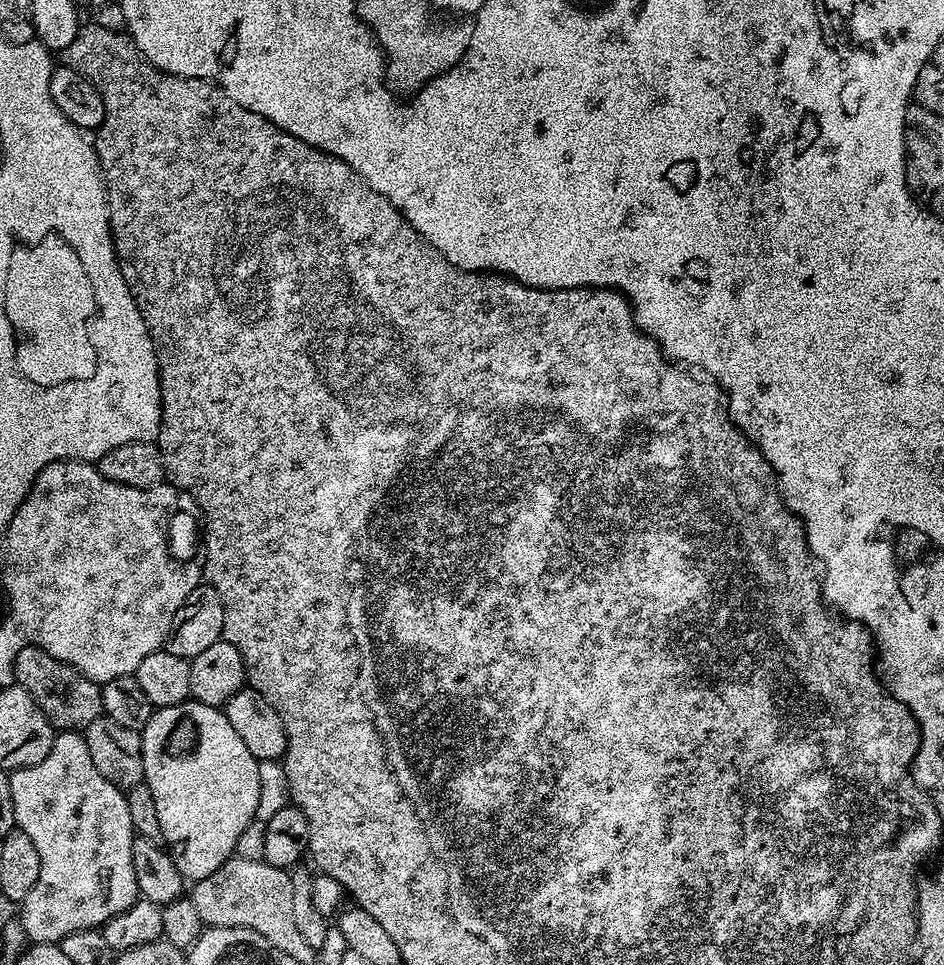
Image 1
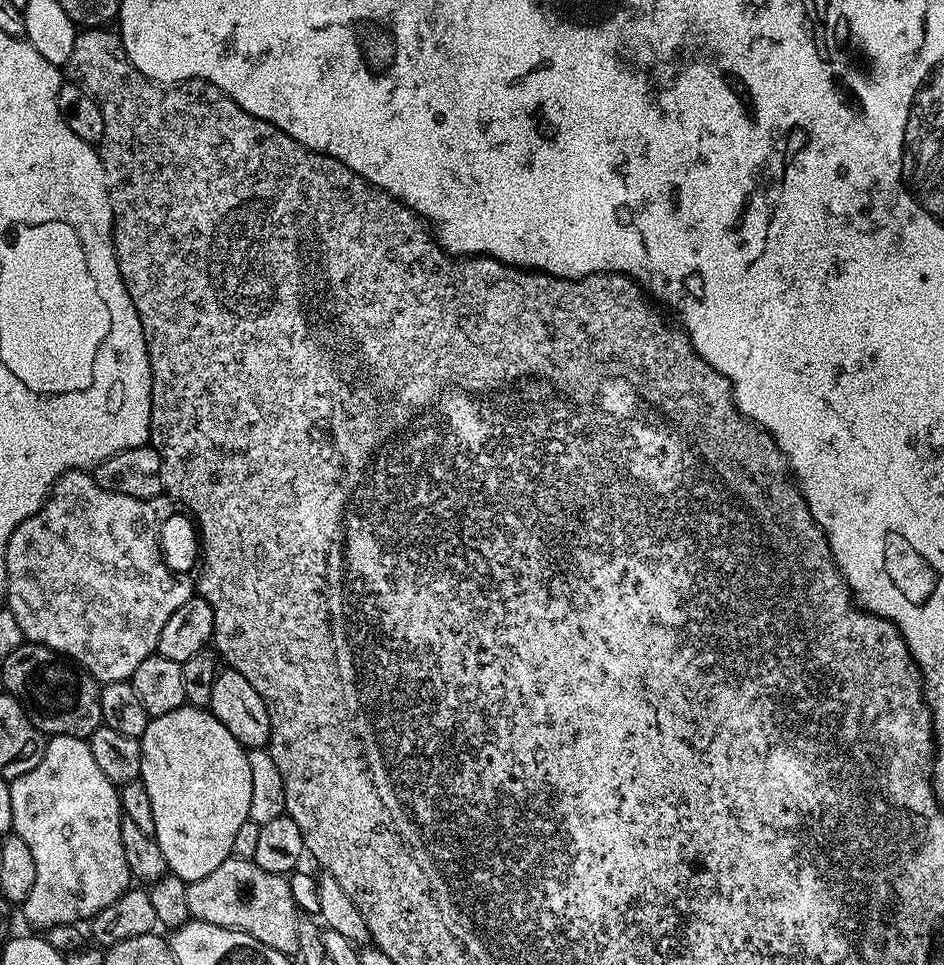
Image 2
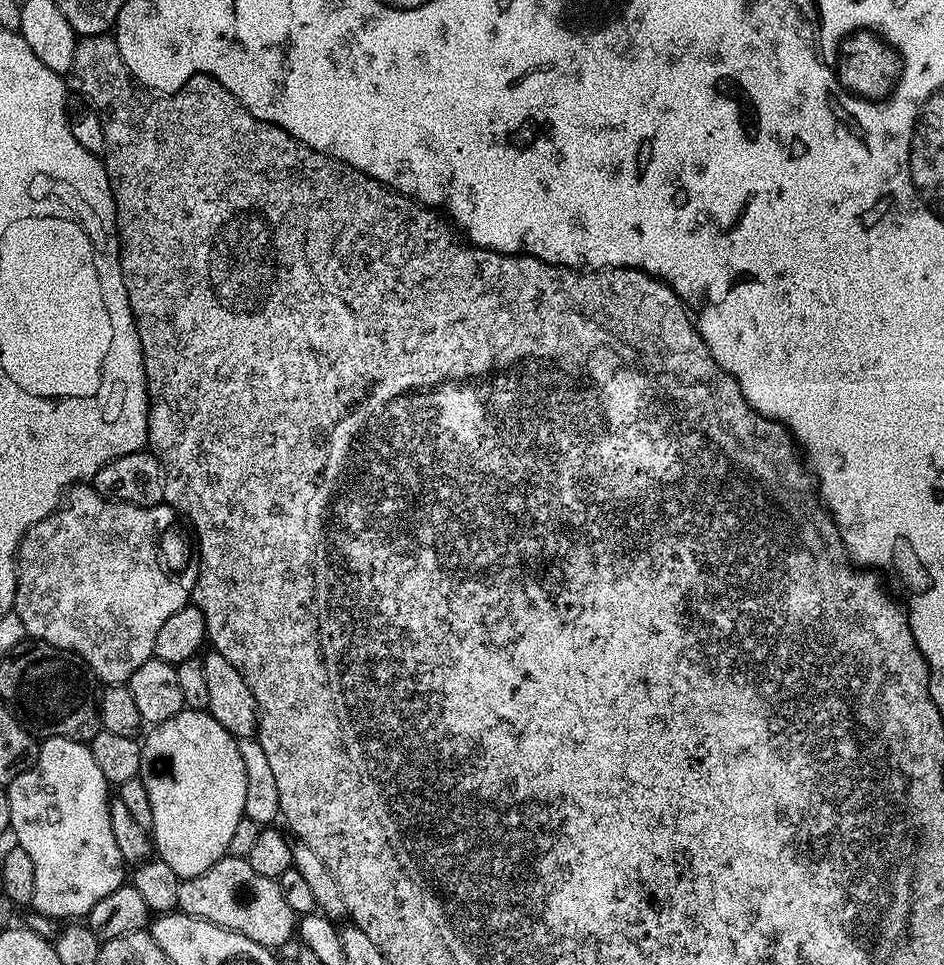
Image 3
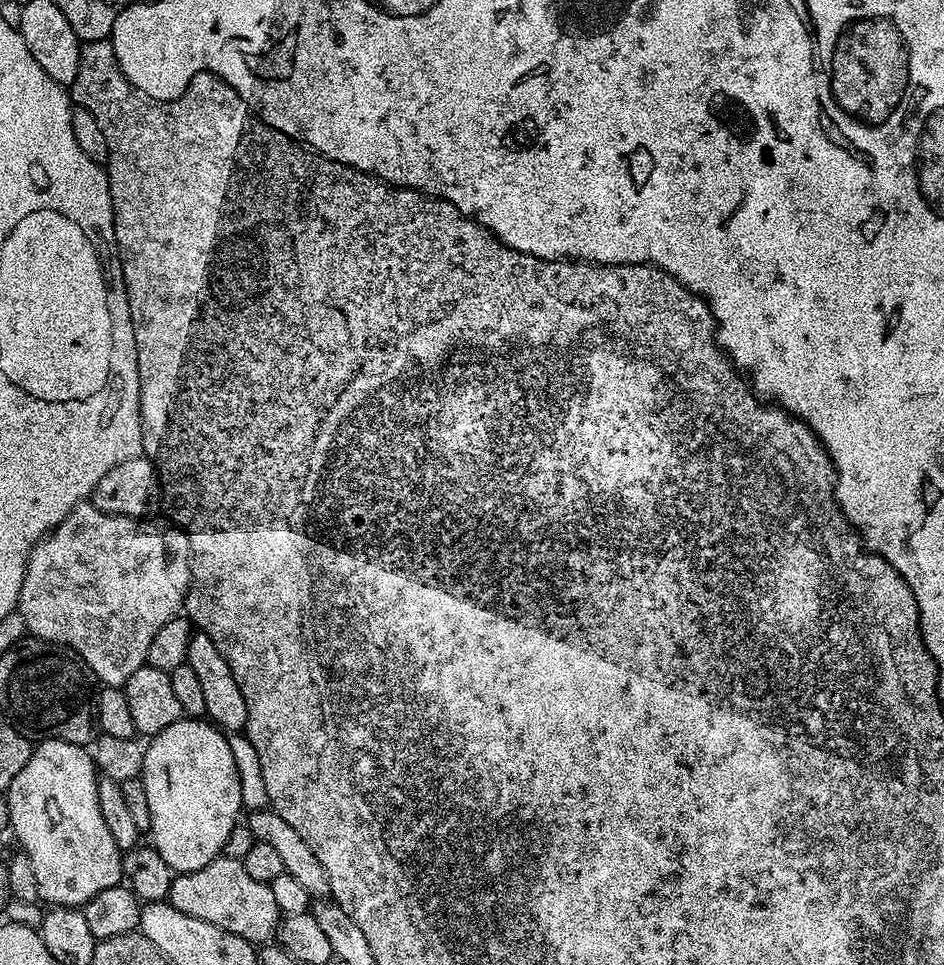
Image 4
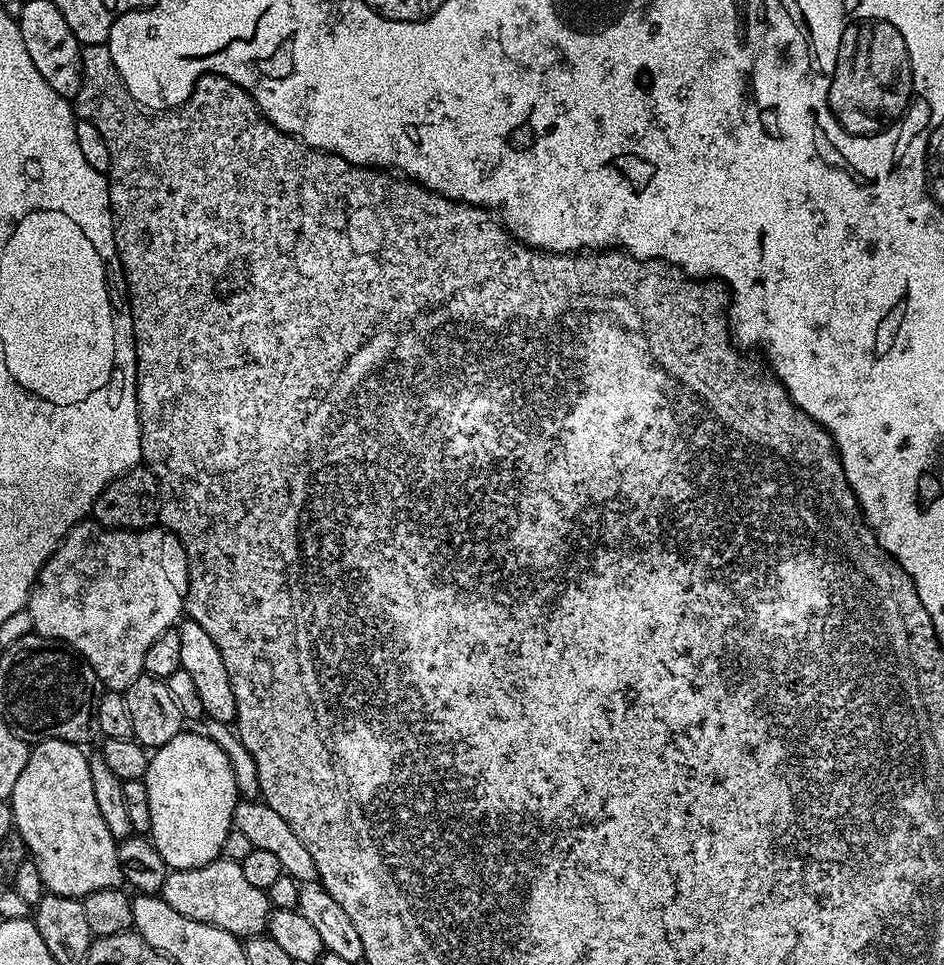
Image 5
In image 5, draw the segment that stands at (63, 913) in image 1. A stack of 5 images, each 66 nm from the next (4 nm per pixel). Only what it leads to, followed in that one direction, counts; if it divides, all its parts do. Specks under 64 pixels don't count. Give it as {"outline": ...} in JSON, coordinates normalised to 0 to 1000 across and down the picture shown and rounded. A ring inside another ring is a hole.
{"outline":[[[65,767],[41,768],[31,778],[28,798],[19,806],[11,826],[15,839],[16,861],[25,870],[25,878],[40,897],[48,921],[57,928],[88,931],[109,920],[128,919],[129,909],[123,880],[125,872],[112,860],[104,831],[100,828],[100,810],[95,810],[95,794],[90,776]]]}

